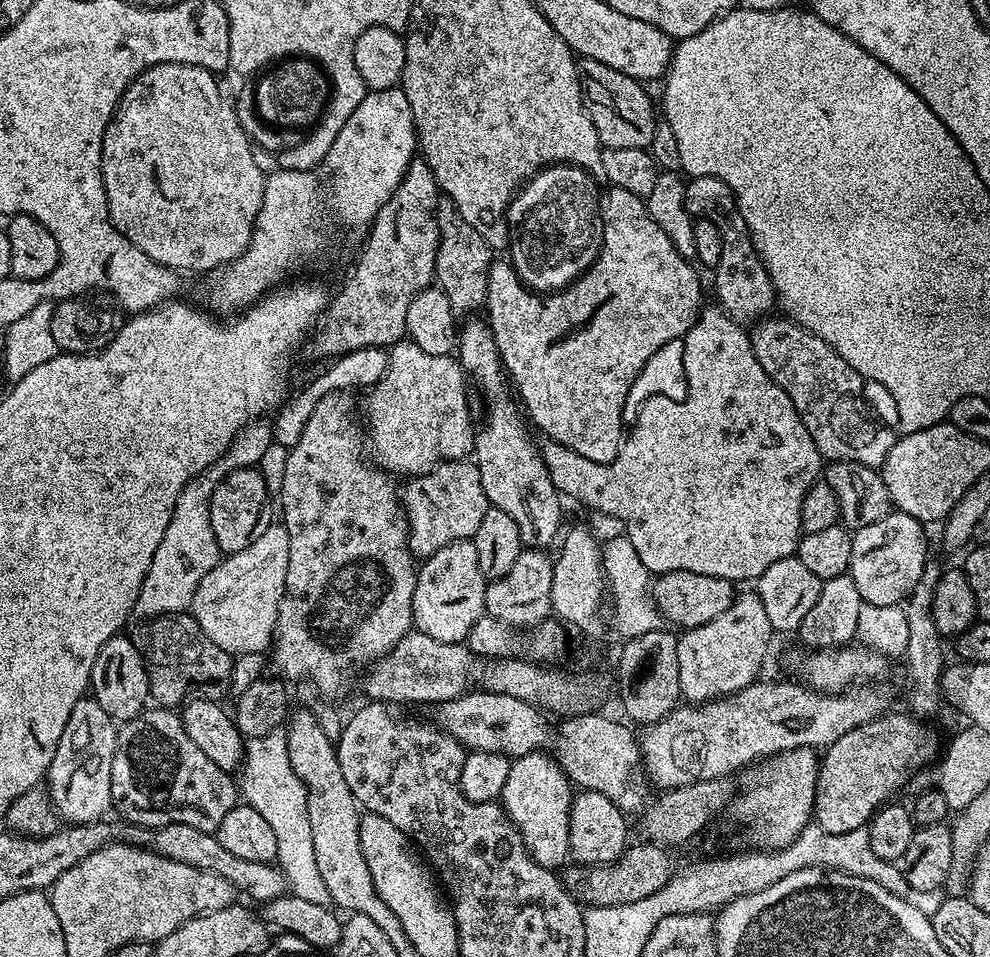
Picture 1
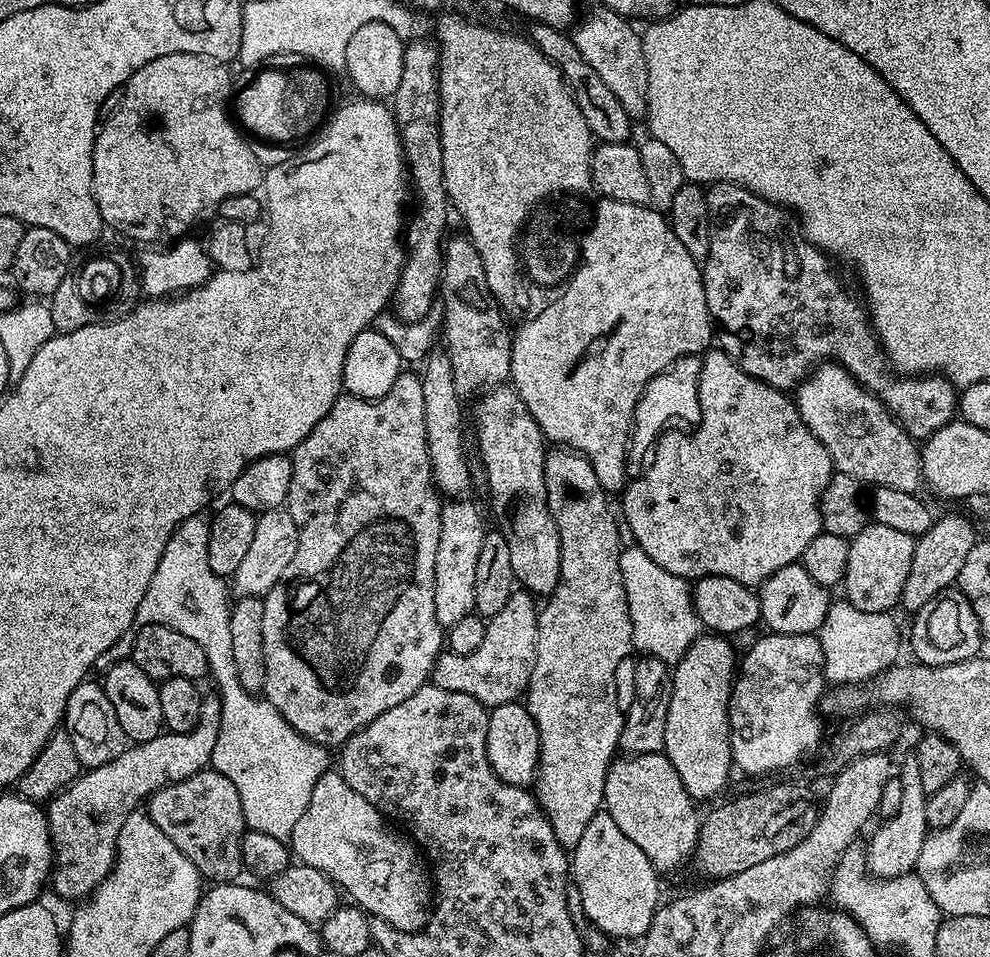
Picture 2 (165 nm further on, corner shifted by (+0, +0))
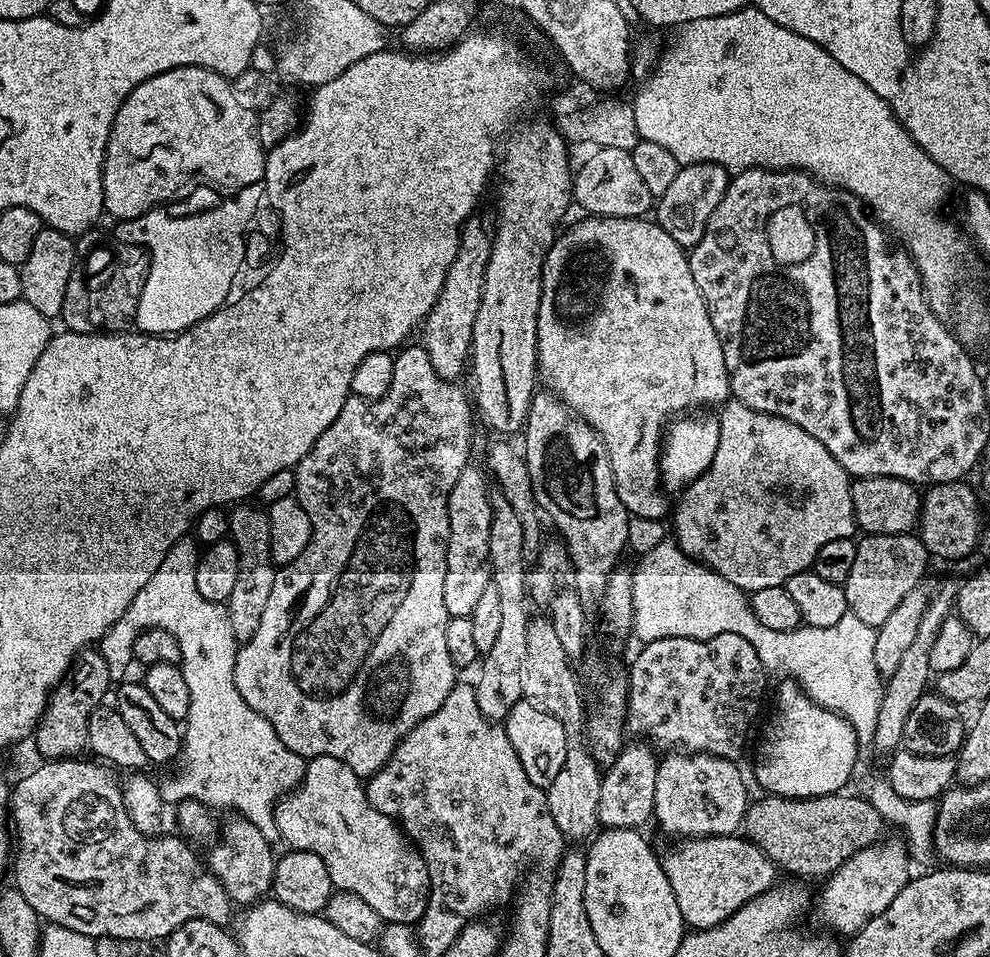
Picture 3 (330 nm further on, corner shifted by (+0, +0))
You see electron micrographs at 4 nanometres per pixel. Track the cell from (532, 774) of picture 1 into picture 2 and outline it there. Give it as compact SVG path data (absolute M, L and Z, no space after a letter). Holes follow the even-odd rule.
M556 446L551 449L544 457L544 473L546 474L546 498L550 506L550 514L552 520L558 526L558 538L560 539L560 553L562 554L562 566L560 567L560 577L558 578L558 586L552 591L552 595L543 601L542 607L538 612L538 638L536 639L536 661L534 662L534 670L530 674L530 682L528 683L528 691L526 693L526 707L528 713L534 718L534 722L538 726L538 734L540 735L540 764L536 767L536 778L534 781L534 795L536 801L540 804L540 808L546 814L546 818L550 822L550 826L554 830L554 838L558 838L558 842L566 850L571 850L578 846L578 841L582 839L582 833L586 831L586 826L590 823L590 818L594 818L594 814L598 814L604 808L604 779L608 773L608 767L612 765L613 760L617 759L618 749L620 748L620 735L624 729L624 712L622 711L622 700L616 697L616 675L620 672L620 663L627 658L628 655L633 655L634 649L632 646L632 623L630 622L630 610L626 602L626 590L622 586L622 570L620 569L620 554L622 551L622 543L620 544L620 528L618 523L618 516L612 513L612 508L608 505L610 500L609 493L604 491L602 482L598 482L598 474L594 474L594 466L590 466L590 462L580 452L573 452L570 448L563 446Z

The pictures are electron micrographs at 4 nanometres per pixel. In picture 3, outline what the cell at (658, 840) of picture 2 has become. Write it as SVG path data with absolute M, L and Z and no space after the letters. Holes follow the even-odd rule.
M743 835L697 836L684 838L673 844L676 845L668 853L663 853L662 863L666 878L670 882L670 890L674 890L674 898L678 901L678 910L682 910L682 918L689 929L718 926L734 915L743 904L777 883L778 869L775 862Z

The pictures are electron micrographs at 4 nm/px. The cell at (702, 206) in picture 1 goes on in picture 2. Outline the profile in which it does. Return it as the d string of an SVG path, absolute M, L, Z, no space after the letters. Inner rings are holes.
M713 183L707 194L710 250L702 261L706 306L718 333L719 347L736 365L763 384L792 390L813 368L825 362L841 364L863 388L874 393L888 407L913 440L923 442L942 430L942 426L952 423L958 412L956 385L939 374L925 378L920 374L897 374L894 371L880 347L867 311L852 301L835 270L828 268L829 257L809 242L799 220L790 219L781 205L771 204L766 198L737 184Z

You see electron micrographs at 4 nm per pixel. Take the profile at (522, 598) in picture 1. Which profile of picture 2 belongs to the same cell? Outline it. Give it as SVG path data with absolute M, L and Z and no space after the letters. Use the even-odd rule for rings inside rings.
M514 590L510 594L510 602L506 602L506 606L502 606L502 610L487 621L478 650L474 650L474 654L461 656L441 654L432 667L431 683L446 690L470 694L470 698L489 710L500 704L519 701L528 691L530 674L536 661L537 638L537 597L527 590Z

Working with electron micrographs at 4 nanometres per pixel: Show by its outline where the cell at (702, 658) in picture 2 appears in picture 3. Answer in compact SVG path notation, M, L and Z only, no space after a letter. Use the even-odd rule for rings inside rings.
M672 750L667 753L668 756L657 763L658 778L654 782L654 813L655 823L660 823L660 828L664 832L669 832L670 835L676 836L672 838L695 838L697 836L730 836L733 835L744 823L744 812L748 809L750 803L750 795L748 796L748 788L744 785L744 776L736 769L737 765L731 760L722 758L721 756L709 756L707 752L687 753L679 750Z

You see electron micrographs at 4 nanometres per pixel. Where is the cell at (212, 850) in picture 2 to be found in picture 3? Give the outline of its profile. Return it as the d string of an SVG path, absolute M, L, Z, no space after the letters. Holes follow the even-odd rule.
M236 814L233 820L223 821L222 836L224 832L224 844L213 843L206 855L208 869L215 874L218 882L226 890L233 905L251 906L260 903L272 891L272 879L278 859L277 853L272 853L273 841L262 838L262 830L254 826L254 822L244 819Z

